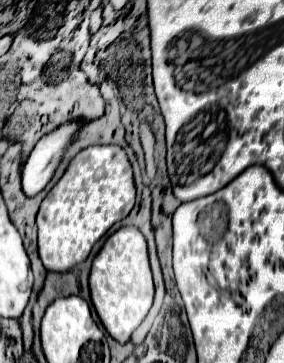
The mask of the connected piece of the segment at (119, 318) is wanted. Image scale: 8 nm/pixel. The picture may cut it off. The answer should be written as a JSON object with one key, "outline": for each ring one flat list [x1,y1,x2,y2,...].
{"outline":[[118,228,112,236,108,236,100,252,94,256,90,270,90,298,106,332,116,342,128,342,130,334,148,314,154,298,154,282,148,262,146,240,138,228]]}

